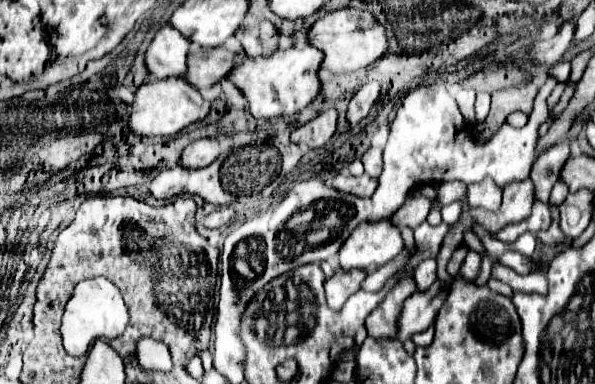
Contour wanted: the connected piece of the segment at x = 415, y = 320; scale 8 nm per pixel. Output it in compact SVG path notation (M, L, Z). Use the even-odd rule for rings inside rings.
M436 280L430 290L410 296L398 316L398 338L404 342L414 334L424 332L436 318L442 302L446 300L446 294L448 292L444 292L442 284Z

